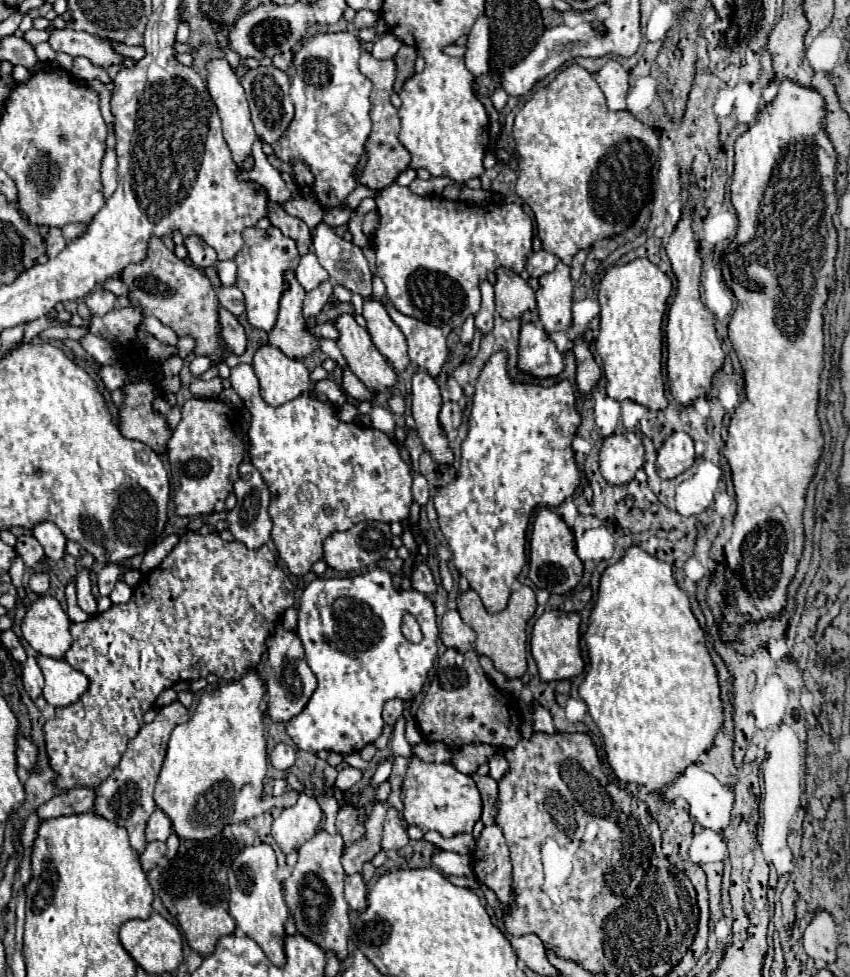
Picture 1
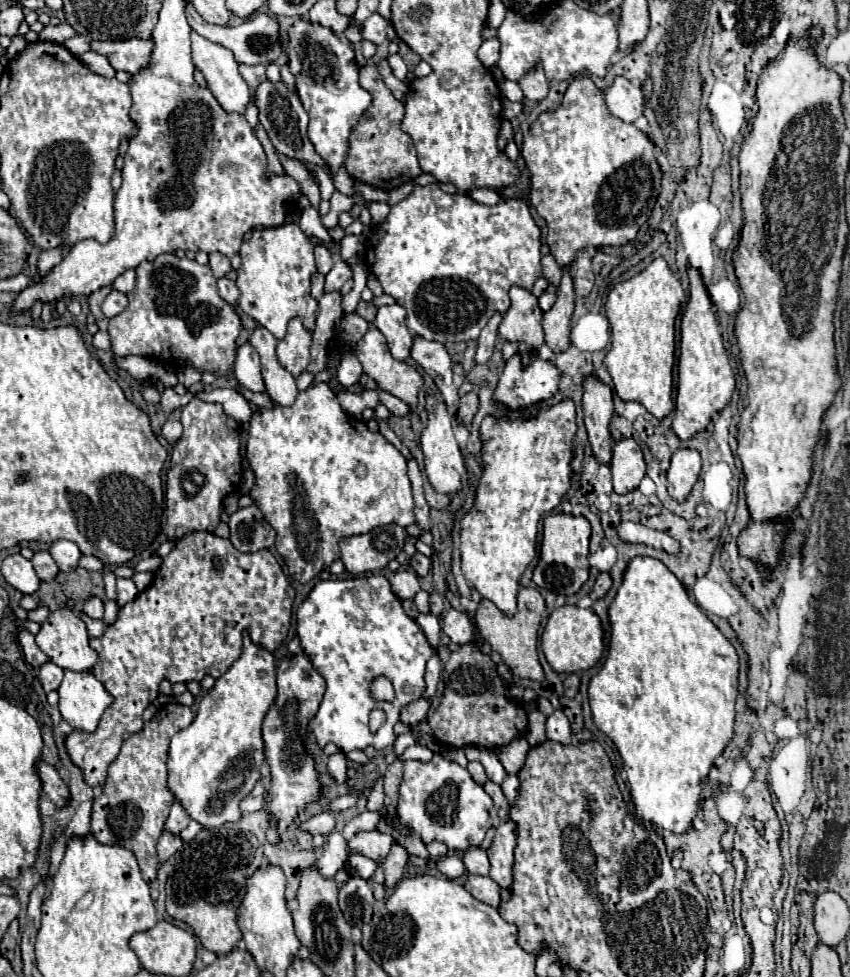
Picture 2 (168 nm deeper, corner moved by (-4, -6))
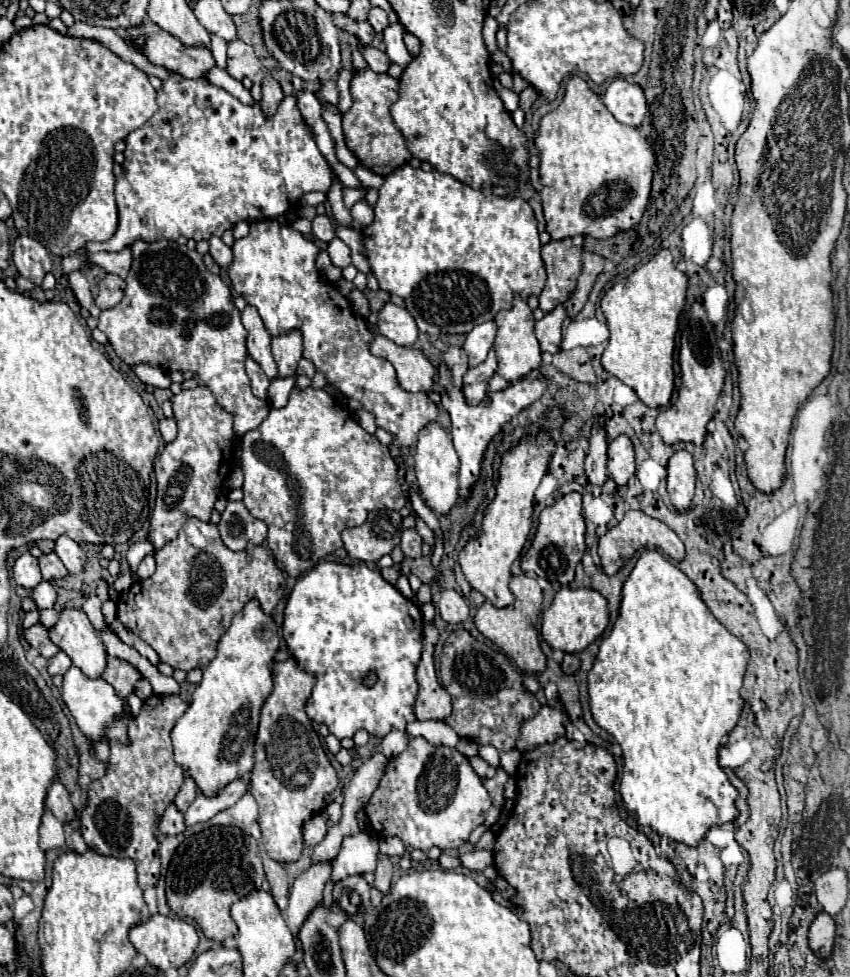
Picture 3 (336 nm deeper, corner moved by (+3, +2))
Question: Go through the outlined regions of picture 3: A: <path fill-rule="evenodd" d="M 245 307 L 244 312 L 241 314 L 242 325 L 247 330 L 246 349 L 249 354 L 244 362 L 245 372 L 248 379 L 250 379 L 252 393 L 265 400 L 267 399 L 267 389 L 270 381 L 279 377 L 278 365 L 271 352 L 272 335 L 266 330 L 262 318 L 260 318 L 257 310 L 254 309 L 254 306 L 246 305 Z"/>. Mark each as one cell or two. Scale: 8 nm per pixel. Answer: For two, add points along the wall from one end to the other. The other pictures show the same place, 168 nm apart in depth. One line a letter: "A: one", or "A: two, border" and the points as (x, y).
A: two, border (249, 354), (262, 372), (271, 380)

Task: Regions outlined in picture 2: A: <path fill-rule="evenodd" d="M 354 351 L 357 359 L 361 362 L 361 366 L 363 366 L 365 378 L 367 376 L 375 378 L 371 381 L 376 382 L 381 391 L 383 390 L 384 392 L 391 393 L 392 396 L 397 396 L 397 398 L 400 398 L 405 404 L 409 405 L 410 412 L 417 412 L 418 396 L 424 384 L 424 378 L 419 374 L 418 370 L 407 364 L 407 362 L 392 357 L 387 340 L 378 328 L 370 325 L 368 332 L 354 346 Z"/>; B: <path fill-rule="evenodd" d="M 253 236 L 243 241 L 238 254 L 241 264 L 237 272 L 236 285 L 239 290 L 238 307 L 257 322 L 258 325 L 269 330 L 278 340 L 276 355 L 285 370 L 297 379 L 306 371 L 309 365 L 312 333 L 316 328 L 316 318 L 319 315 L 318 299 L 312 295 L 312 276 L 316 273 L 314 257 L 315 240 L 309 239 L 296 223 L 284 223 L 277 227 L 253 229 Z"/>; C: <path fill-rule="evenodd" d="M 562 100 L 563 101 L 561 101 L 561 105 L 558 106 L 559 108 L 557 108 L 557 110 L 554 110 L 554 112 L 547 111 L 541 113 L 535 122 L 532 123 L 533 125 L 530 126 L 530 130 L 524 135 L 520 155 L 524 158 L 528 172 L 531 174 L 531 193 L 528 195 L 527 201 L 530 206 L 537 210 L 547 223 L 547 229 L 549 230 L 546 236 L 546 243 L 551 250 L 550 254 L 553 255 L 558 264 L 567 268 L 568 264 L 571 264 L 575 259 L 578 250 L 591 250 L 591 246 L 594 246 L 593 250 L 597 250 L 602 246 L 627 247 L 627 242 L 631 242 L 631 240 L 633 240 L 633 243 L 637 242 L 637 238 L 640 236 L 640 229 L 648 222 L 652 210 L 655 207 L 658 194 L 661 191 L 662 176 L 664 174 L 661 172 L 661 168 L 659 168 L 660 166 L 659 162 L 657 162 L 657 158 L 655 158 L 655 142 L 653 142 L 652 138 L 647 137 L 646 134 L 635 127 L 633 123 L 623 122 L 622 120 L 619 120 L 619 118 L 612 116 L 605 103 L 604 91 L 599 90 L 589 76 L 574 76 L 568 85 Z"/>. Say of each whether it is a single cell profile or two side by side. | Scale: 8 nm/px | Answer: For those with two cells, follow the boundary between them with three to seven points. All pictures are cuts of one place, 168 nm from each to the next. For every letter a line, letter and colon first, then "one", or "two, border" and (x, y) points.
A: one
B: two, border (311, 333), (296, 316), (288, 322), (284, 336), (278, 341)
C: one

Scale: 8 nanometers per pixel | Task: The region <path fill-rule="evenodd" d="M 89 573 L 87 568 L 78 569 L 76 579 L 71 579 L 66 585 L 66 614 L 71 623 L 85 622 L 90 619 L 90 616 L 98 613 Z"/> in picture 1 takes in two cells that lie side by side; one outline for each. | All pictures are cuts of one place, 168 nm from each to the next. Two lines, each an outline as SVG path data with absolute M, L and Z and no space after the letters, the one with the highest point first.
M87 568L78 569L76 574L76 600L84 612L94 616L98 613L97 600L92 594L92 580L89 579L89 573Z
M71 579L65 588L66 594L66 614L71 623L82 623L90 619L90 615L79 607L76 600L76 579Z

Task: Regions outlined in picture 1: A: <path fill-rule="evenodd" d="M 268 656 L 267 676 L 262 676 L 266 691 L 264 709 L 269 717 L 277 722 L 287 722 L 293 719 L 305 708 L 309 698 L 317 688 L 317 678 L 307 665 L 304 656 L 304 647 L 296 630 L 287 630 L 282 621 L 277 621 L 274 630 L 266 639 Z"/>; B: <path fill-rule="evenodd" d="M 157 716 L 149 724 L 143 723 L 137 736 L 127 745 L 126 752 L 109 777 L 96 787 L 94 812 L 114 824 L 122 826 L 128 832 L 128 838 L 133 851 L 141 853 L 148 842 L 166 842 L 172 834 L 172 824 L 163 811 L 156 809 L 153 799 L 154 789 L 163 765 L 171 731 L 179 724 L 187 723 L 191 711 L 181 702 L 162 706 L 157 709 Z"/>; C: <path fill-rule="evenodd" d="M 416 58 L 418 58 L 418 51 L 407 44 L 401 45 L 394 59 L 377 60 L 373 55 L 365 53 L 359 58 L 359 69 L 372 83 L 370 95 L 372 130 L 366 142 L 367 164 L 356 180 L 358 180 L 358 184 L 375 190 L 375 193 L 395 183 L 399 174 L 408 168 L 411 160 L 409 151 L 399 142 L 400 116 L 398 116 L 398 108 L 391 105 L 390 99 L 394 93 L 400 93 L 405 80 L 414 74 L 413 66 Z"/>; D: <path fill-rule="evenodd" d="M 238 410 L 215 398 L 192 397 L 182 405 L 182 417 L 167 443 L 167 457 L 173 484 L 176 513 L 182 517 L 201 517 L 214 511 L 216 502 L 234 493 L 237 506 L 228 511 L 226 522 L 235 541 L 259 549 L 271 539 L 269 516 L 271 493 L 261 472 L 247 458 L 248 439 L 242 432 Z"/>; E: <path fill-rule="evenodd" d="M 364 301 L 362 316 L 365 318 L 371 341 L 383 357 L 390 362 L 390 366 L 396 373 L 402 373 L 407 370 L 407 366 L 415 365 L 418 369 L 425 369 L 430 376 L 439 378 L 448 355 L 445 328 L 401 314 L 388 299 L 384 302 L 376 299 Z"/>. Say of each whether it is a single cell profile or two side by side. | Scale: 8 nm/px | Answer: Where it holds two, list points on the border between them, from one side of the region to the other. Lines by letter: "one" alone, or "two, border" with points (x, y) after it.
A: one
B: two, border (155, 808), (151, 812), (144, 828), (144, 839), (147, 842)
C: two, border (394, 59), (395, 77), (392, 85), (394, 92)
D: two, border (246, 458), (237, 467), (238, 477), (233, 485), (234, 492)
E: two, border (383, 302), (388, 316), (404, 336), (408, 358), (413, 364)

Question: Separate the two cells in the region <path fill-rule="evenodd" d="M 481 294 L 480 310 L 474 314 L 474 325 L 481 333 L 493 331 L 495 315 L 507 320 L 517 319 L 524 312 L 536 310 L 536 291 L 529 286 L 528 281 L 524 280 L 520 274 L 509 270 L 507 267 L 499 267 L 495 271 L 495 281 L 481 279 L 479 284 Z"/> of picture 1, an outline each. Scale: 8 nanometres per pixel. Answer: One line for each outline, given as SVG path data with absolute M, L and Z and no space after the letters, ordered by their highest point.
M507 267L497 268L492 286L496 315L501 318L517 319L526 310L536 310L536 291L513 270Z
M481 279L479 290L481 294L481 304L479 312L474 314L474 325L481 333L486 334L493 331L496 315L492 282L487 279Z

